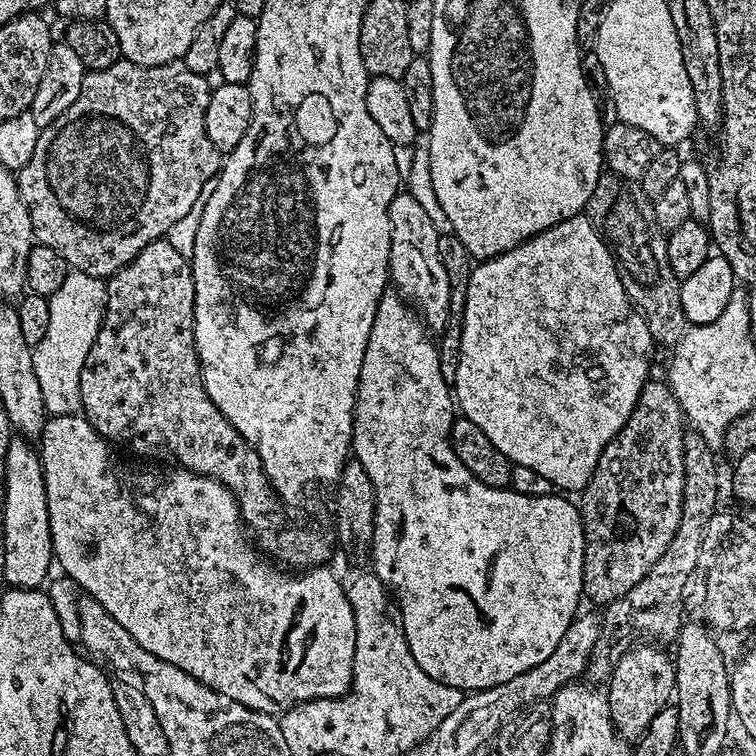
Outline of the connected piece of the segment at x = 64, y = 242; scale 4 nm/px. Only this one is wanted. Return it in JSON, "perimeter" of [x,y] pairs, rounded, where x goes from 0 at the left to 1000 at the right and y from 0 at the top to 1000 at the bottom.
{"perimeter":[[[160,77],[151,87],[134,95],[112,94],[108,119],[103,130],[98,130],[98,140],[93,140],[87,151],[77,151],[77,156],[71,156],[66,167],[53,171],[50,193],[45,193],[45,205],[40,208],[40,214],[34,214],[34,220],[24,225],[26,261],[37,274],[46,321],[66,325],[66,331],[77,331],[77,336],[87,341],[91,356],[143,368],[157,354],[167,352],[188,329],[198,325],[198,320],[218,316],[225,299],[230,299],[230,294],[237,294],[246,283],[251,283],[257,267],[267,263],[272,254],[272,245],[294,221],[294,204],[270,176],[272,140],[278,135],[279,123],[280,119],[274,116],[271,101],[263,101],[249,93],[242,82],[183,87],[177,82]]]}

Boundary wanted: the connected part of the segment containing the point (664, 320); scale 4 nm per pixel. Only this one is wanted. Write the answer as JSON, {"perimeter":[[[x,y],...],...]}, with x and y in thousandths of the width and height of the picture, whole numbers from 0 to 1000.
{"perimeter":[[[800,226],[791,235],[791,246],[786,246],[786,257],[780,257],[775,284],[779,294],[788,300],[788,307],[810,329],[810,339],[815,343],[815,356],[819,357],[823,368],[823,378],[833,399],[854,426],[864,451],[869,456],[892,458],[902,448],[913,430],[902,410],[902,393],[898,388],[901,370],[892,362],[892,357],[886,357],[884,315],[868,298],[862,266],[862,262],[851,255],[849,246],[843,239],[829,238],[817,230]]]}

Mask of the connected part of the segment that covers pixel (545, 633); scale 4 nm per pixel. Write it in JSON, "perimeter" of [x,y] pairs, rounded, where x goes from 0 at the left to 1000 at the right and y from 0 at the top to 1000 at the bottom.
{"perimeter":[[[509,385],[495,415],[495,431],[489,431],[489,447],[484,452],[471,512],[471,540],[466,544],[466,598],[470,607],[484,616],[489,638],[495,638],[497,679],[489,751],[507,770],[529,806],[534,835],[540,837],[542,865],[550,880],[569,892],[569,897],[620,917],[630,915],[634,910],[675,902],[675,897],[690,892],[690,886],[701,886],[701,881],[712,881],[712,876],[728,870],[733,854],[743,849],[749,833],[769,808],[767,794],[772,788],[772,696],[767,690],[766,671],[758,663],[755,667],[754,663],[745,661],[751,660],[745,655],[697,656],[679,651],[676,644],[649,646],[632,638],[632,632],[627,632],[627,627],[622,627],[622,622],[616,622],[616,616],[606,611],[606,601],[601,601],[598,589],[601,519],[590,500],[585,500],[585,484],[579,479],[577,463],[578,456],[550,409],[528,386]]]}

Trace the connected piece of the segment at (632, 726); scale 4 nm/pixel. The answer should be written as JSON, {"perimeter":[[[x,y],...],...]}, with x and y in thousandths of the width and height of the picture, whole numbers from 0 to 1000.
{"perimeter":[[[847,849],[821,861],[819,873],[810,880],[802,909],[807,950],[815,968],[832,981],[840,981],[854,971],[854,960],[865,955],[865,950],[877,937],[890,930],[894,913],[894,880],[890,869],[877,862],[877,856],[864,854],[857,849]]]}

